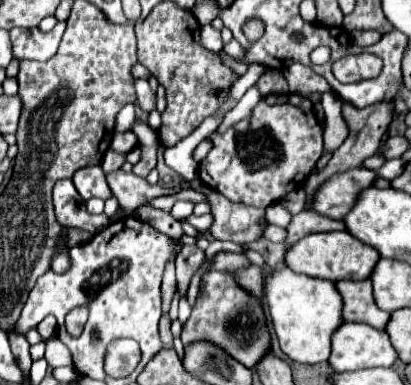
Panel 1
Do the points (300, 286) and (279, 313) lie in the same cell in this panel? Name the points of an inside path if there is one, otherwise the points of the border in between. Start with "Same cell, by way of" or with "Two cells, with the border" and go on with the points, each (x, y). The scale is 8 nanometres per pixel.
Same cell, by way of (294, 298)

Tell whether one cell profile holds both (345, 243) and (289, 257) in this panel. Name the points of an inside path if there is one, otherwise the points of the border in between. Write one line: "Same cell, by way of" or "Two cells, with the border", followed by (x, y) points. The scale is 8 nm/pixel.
Same cell, by way of (306, 258)

